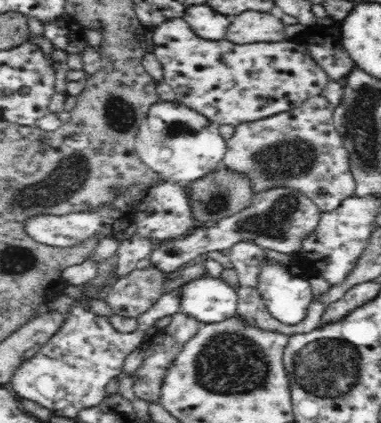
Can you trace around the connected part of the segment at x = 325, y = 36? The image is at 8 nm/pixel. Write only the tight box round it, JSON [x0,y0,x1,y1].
[291,25,356,82]

